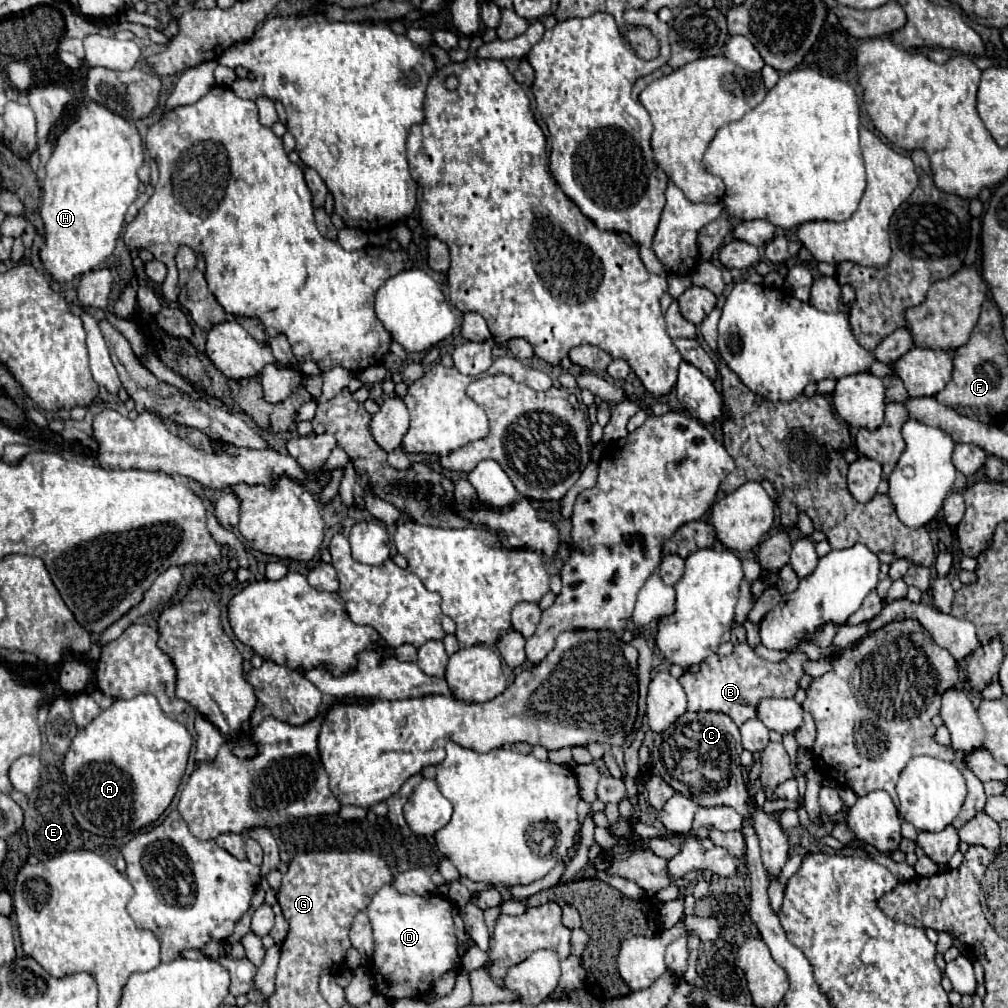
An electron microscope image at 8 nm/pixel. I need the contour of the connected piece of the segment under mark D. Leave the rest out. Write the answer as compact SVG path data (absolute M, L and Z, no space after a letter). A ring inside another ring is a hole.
M385 885L365 913L375 935L373 975L377 991L389 999L423 997L445 971L461 963L463 953L473 945L459 911L442 895L403 895L393 885Z

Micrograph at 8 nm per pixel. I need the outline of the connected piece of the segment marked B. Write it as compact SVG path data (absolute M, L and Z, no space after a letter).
M747 643L735 645L731 655L709 655L699 673L685 673L679 681L689 699L689 711L719 711L729 715L737 725L757 717L757 701L761 697L793 697L797 693L797 681L803 675L805 653L789 653L781 663L769 663L761 659Z

